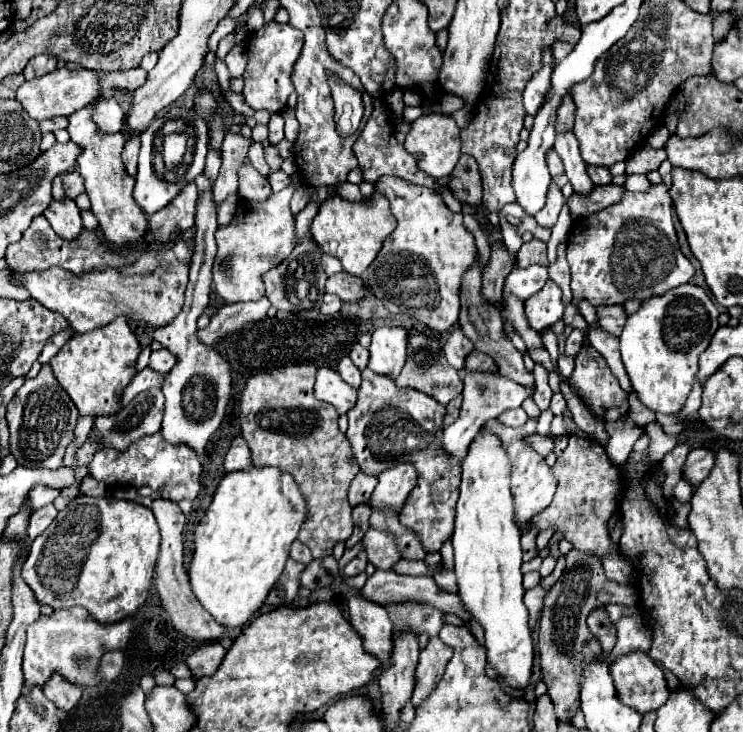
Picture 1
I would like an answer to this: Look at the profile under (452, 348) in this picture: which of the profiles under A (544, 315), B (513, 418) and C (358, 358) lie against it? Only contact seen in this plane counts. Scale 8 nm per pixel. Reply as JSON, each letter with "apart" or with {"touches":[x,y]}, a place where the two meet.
{"A":"apart","B":"apart","C":"apart"}

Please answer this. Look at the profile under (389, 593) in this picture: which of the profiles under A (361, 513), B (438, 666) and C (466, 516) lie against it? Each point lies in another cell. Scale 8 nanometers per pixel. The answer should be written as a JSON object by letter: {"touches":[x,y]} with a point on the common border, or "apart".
{"A":"apart","B":"apart","C":{"touches":[463,605]}}

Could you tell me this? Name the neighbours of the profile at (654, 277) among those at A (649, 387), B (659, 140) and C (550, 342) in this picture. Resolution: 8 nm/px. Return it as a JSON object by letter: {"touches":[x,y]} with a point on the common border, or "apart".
{"A":{"touches":[667,291]},"B":"apart","C":"apart"}

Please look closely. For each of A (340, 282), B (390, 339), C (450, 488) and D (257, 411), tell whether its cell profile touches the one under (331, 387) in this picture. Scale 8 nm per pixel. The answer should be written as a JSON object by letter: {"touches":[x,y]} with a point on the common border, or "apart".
{"A":"apart","B":"apart","C":{"touches":[355,403]},"D":{"touches":[321,399]}}

